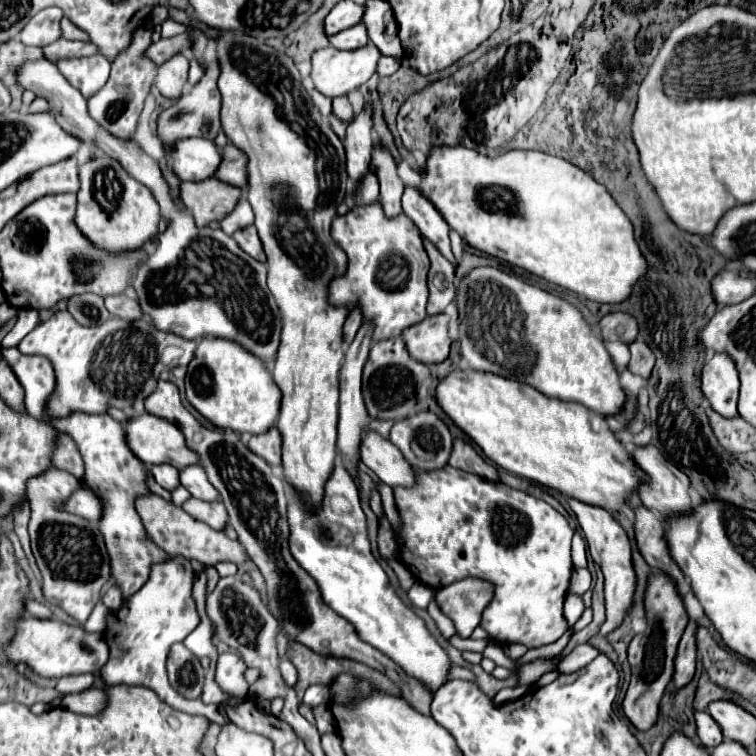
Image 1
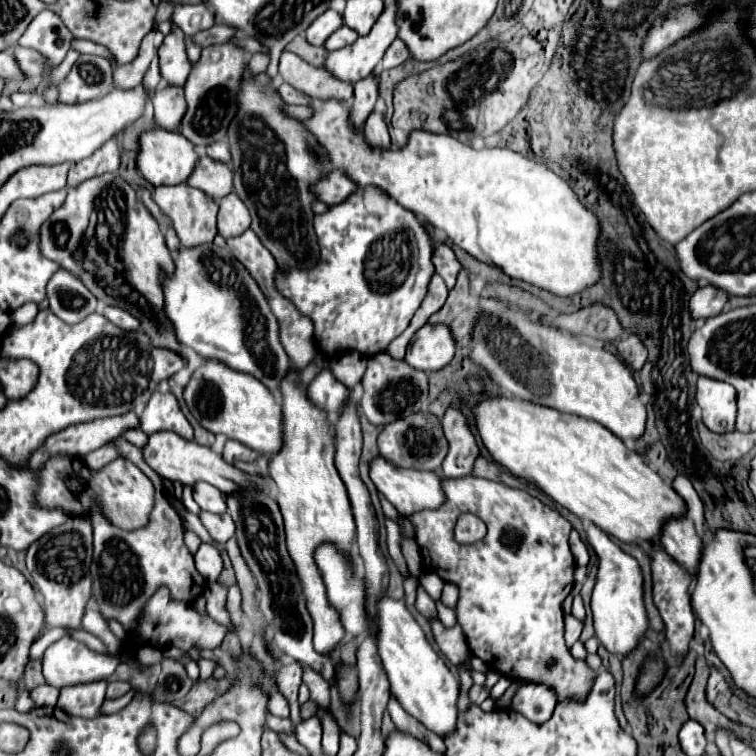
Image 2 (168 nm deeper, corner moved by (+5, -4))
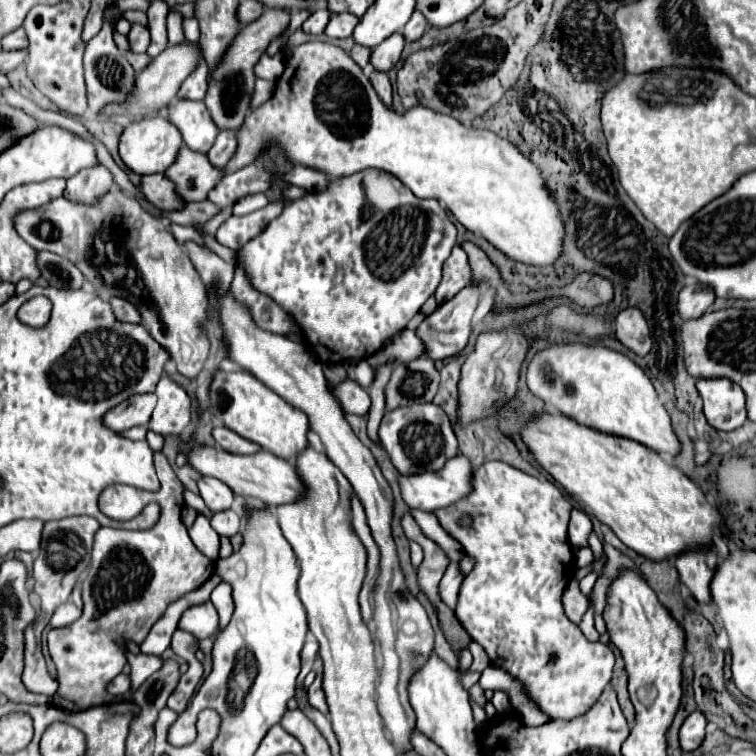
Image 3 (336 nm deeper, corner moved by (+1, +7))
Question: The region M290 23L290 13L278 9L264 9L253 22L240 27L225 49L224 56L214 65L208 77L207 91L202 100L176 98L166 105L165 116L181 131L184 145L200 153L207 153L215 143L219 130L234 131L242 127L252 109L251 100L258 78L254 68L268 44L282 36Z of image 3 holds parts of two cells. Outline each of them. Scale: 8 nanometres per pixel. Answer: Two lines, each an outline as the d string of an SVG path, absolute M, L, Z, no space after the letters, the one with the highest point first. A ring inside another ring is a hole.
M264 9L257 20L240 27L229 47L225 49L224 56L221 56L210 71L204 104L218 130L234 131L242 127L252 109L251 100L258 80L255 77L255 65L265 53L268 44L282 36L289 23L290 13L287 11Z
M176 98L166 105L164 114L181 131L184 145L200 153L209 152L219 130L204 101Z

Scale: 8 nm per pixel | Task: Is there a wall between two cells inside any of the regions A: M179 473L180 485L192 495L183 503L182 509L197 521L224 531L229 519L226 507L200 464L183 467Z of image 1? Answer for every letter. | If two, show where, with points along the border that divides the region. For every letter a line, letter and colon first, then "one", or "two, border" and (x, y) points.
A: two, border (192, 497), (196, 496), (208, 501), (219, 498)

